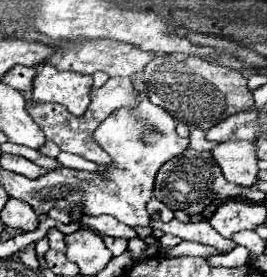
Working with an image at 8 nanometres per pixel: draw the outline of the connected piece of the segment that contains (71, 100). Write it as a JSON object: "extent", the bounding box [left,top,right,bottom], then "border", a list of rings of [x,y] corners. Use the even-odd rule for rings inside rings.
{"extent":[33,64,91,116],"border":[[[45,64],[33,78],[33,102],[57,102],[79,116],[89,106],[91,84],[91,76],[61,72],[55,70],[55,66]]]}

